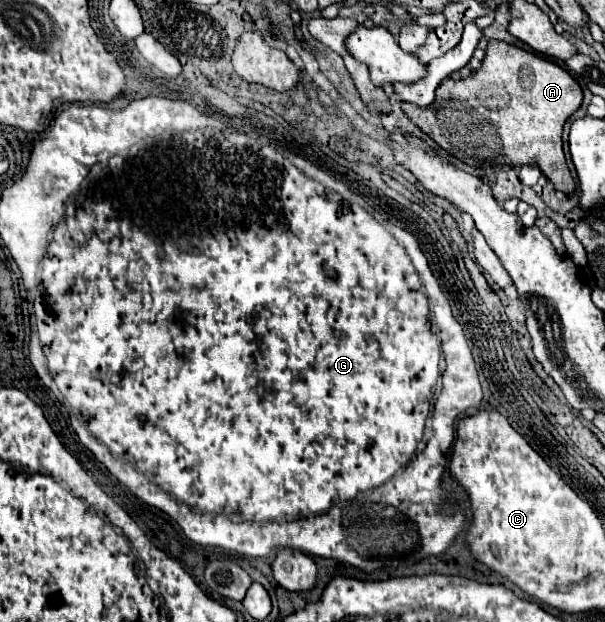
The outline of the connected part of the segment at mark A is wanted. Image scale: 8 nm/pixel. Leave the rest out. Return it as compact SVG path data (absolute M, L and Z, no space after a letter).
M492 39L480 69L464 79L444 79L432 107L418 109L402 103L406 117L438 147L466 165L538 165L562 193L574 191L562 151L562 127L580 107L582 89L572 75L548 59Z

